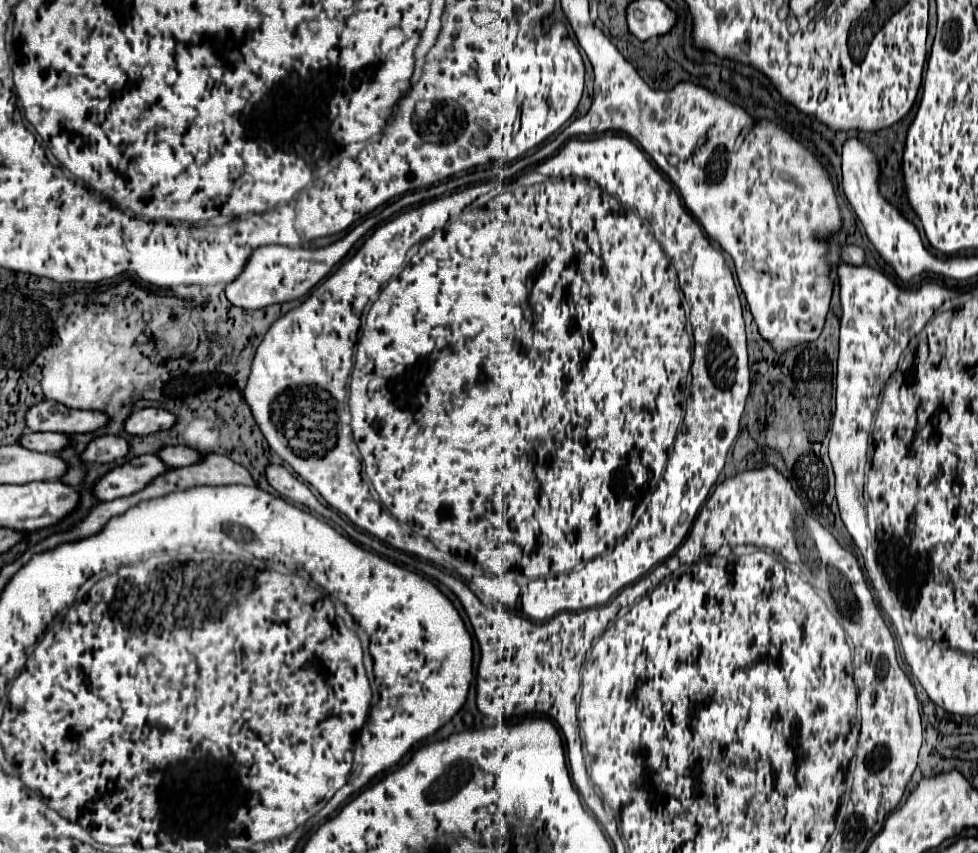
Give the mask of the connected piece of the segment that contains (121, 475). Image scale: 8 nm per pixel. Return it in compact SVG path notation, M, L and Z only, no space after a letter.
M137 456L105 474L95 486L95 496L99 500L113 500L135 494L141 486L147 486L153 478L157 478L157 474L165 474L169 468L171 466L161 462L157 456Z

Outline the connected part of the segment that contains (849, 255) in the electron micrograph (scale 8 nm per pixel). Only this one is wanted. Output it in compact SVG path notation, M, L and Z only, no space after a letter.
M845 246L843 248L843 260L851 266L863 266L865 264L865 252L859 246Z

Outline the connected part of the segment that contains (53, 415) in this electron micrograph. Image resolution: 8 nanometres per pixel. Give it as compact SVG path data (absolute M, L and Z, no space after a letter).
M45 400L27 412L27 428L31 432L65 432L65 434L87 434L101 430L109 424L105 412L73 410L59 402Z

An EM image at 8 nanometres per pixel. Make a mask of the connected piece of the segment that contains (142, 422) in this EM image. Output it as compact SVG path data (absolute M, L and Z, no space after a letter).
M145 408L145 410L131 414L131 418L125 422L125 430L129 434L147 436L147 434L153 434L153 432L169 430L169 428L175 426L175 422L177 422L177 416L169 410Z

